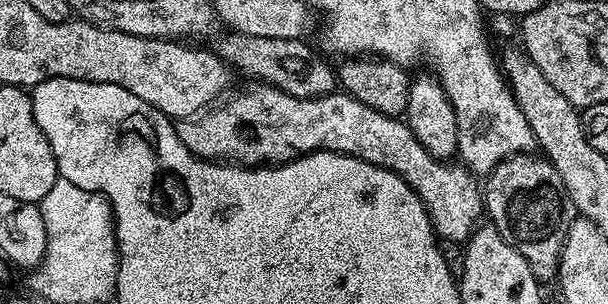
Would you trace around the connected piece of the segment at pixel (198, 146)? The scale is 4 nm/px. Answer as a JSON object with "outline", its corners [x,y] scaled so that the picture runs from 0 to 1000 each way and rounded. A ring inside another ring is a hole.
{"outline":[[[411,273],[406,293],[395,296],[380,332],[370,332],[347,355],[331,391],[313,391],[291,414],[293,454],[337,530],[390,536],[400,549],[449,549],[485,530],[488,516],[503,516],[510,503],[564,503],[574,516],[599,523],[618,549],[632,549],[671,599],[706,691],[707,730],[725,789],[762,803],[794,724],[794,632],[788,599],[786,609],[781,599],[781,579],[763,543],[717,526],[684,457],[666,395],[612,365],[612,352],[592,339],[567,299],[551,299],[516,322],[488,322],[447,276]]]}

